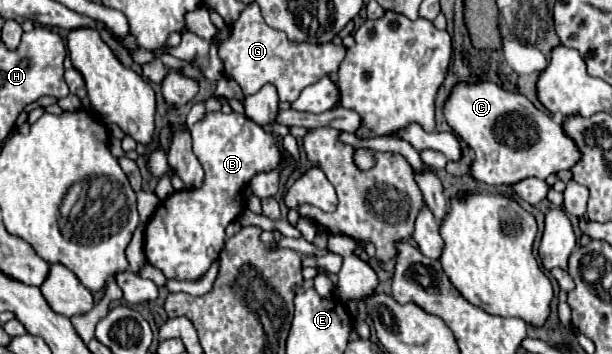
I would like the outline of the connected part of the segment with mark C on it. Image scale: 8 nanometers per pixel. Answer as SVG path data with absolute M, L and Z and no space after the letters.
M492 82L454 86L444 106L444 118L454 134L460 136L476 154L476 160L472 164L472 176L490 186L510 186L530 176L546 180L550 174L568 170L576 162L580 162L580 150L576 150L576 142L572 142L572 138L564 134L562 124L556 124L548 114L540 112L526 96L506 92Z

